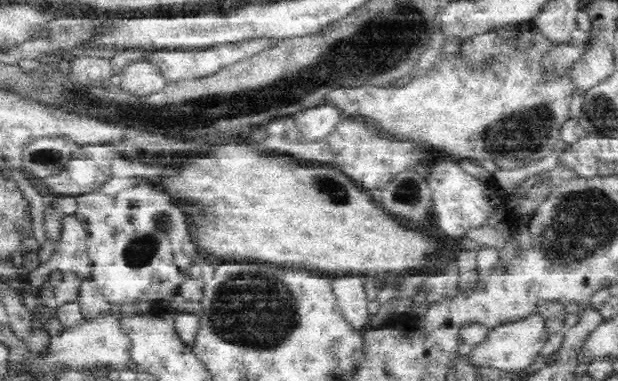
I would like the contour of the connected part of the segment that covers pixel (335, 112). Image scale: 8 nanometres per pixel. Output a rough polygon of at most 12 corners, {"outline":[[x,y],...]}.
{"outline":[[332,101],[296,112],[296,125],[311,139],[330,135],[346,116]]}

